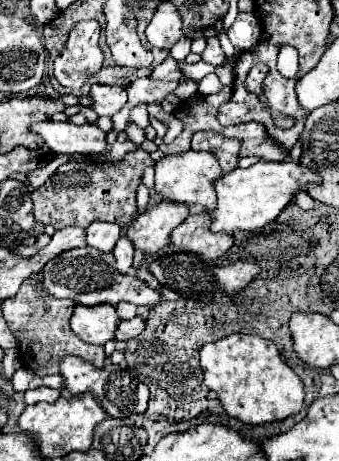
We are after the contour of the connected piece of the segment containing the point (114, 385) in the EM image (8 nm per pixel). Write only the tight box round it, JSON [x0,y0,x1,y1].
[61,356,149,418]

